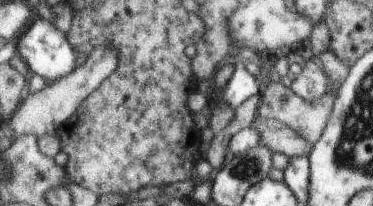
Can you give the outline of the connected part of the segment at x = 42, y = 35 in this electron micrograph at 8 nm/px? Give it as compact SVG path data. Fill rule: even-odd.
M41 16L20 38L17 48L38 81L57 81L65 78L77 69L78 54L76 47L69 40L68 33L57 29L53 21L46 20Z

